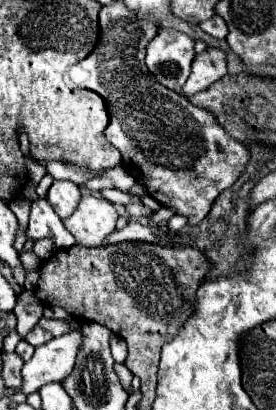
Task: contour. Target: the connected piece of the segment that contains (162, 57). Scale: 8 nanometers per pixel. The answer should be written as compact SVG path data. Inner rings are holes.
M161 28L147 46L145 64L157 82L181 92L195 58L195 40L173 28Z

